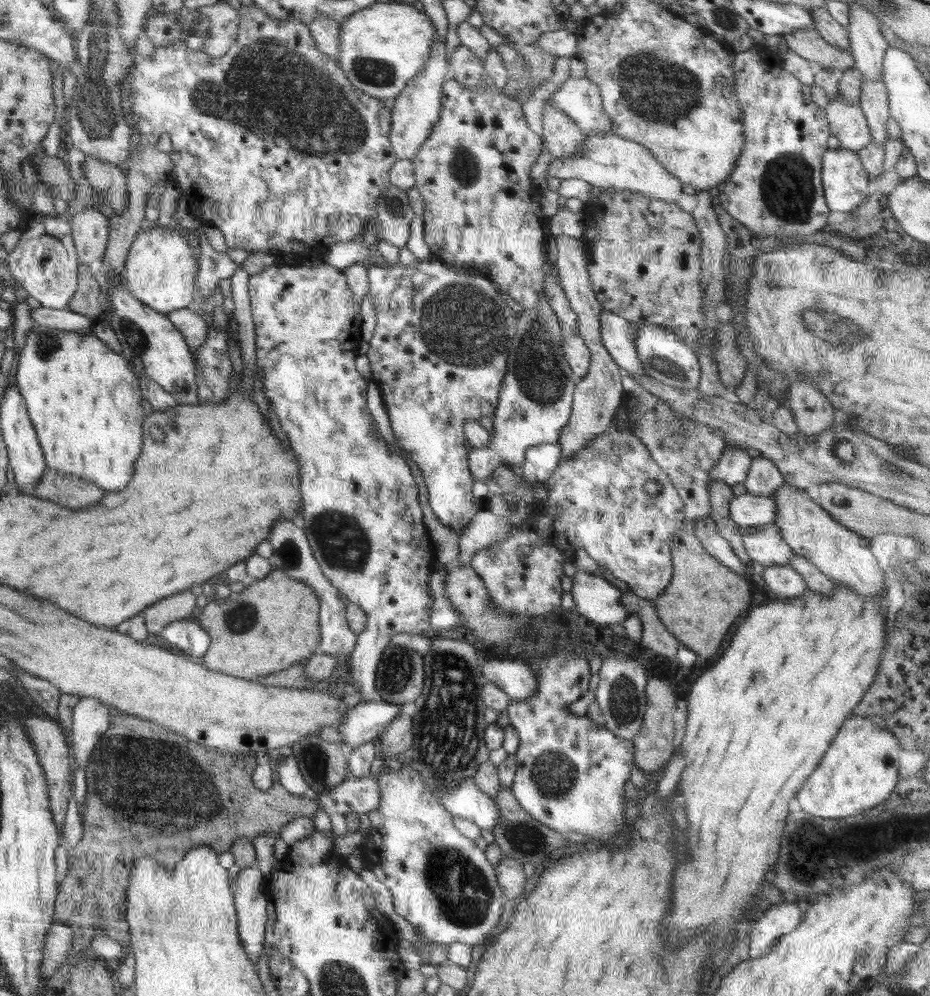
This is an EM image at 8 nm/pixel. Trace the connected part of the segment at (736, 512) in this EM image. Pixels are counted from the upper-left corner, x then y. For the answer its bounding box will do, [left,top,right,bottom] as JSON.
[730,493,776,531]

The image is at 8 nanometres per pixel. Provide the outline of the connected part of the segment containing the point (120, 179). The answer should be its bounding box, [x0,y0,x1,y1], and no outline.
[83,156,127,215]

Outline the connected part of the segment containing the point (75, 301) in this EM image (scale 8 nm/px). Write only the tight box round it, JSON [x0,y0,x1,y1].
[69,263,103,321]

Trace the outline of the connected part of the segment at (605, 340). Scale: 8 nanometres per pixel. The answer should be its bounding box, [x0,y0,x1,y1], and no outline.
[601,310,646,375]

